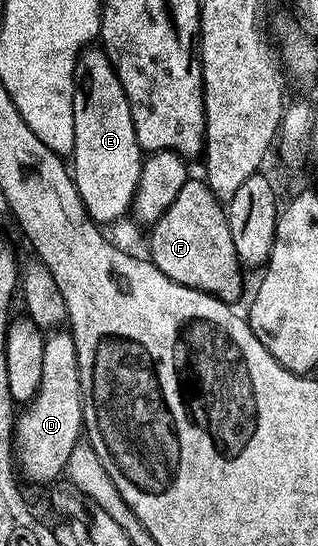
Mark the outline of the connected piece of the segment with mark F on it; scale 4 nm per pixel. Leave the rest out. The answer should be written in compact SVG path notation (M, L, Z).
M189 177L186 185L178 189L178 197L174 197L170 209L162 213L159 221L151 224L150 231L152 236L148 239L148 247L152 250L151 258L160 271L166 273L166 277L187 287L205 291L207 295L214 295L229 305L237 302L235 299L244 291L244 279L240 276L242 264L234 249L234 237L230 237L228 212L225 204L217 199L203 178Z

